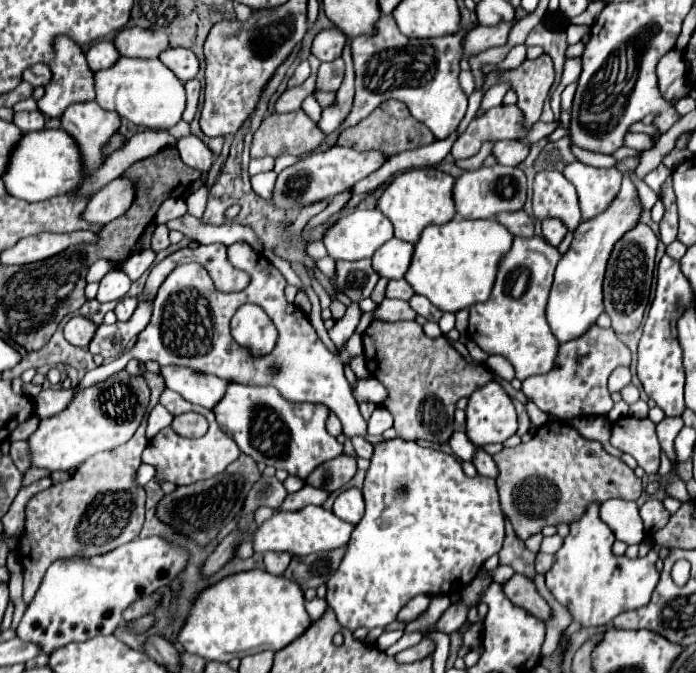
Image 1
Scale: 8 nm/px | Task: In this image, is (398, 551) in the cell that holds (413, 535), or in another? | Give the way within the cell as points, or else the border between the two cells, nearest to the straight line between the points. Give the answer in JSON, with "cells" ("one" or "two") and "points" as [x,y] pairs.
{"cells":"one","points":[[402,540]]}

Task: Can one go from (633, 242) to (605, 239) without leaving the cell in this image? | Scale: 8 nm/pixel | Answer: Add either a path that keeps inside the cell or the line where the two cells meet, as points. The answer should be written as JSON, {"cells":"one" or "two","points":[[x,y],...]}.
{"cells":"two","points":[[604,311],[603,282],[613,248],[620,239],[624,238],[624,235],[627,235],[641,222]]}

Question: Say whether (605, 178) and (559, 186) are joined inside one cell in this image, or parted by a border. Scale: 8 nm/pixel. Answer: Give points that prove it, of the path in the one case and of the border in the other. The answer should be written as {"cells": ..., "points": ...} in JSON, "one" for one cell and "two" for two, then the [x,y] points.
{"cells":"two","points":[[563,172],[564,177],[576,188],[581,218],[583,220]]}

